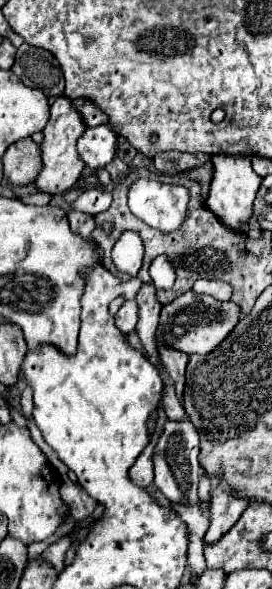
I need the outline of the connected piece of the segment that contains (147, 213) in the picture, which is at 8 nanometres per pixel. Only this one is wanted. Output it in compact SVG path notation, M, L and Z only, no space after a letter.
M137 178L127 192L129 210L161 232L173 232L187 216L189 192L183 186L161 184L151 178Z

